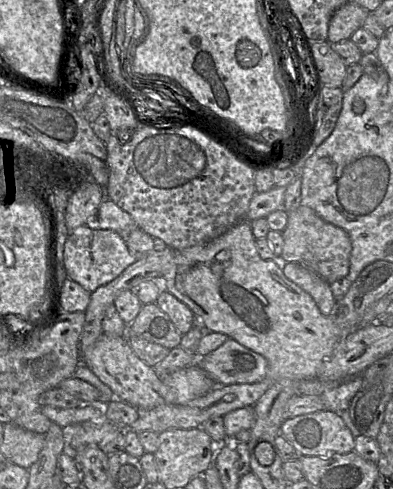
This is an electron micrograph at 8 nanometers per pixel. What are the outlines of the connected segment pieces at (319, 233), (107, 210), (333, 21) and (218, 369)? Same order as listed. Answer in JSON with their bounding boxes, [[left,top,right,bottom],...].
[[275,205,352,283],[85,198,138,240],[327,2,369,44],[196,337,268,385]]

